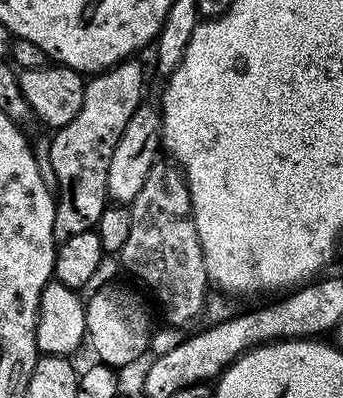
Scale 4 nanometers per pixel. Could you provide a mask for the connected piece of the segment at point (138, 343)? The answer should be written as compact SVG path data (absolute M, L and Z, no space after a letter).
M107 287L99 291L85 303L87 309L87 334L89 347L95 350L94 358L108 367L122 369L134 359L143 355L147 342L151 339L151 319L143 308L143 303L135 295L122 291L119 287Z

